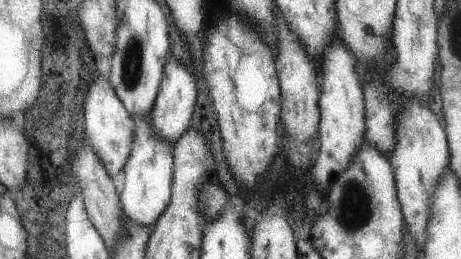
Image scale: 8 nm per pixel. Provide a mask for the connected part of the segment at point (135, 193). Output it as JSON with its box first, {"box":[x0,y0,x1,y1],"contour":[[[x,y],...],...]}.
{"box":[119,113,173,226],"contour":[[[132,113],[132,143],[128,159],[123,167],[124,183],[119,193],[122,213],[139,226],[152,226],[166,209],[171,198],[171,177],[173,168],[173,144],[160,137],[152,127],[152,113]]]}

